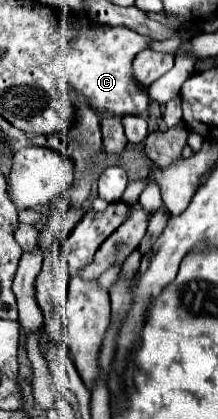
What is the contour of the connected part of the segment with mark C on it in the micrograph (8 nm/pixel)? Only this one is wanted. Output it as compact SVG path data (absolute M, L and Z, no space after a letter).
M83 20L83 26L79 26L79 32L75 36L73 42L69 42L67 46L67 52L65 54L59 54L55 56L47 66L45 70L53 76L59 76L63 78L73 90L77 90L85 102L91 106L91 108L97 108L97 112L105 110L105 112L111 112L113 116L125 116L125 114L145 114L149 110L149 104L151 104L151 96L149 96L149 88L143 86L135 74L133 74L133 58L141 52L141 50L147 50L151 48L151 38L149 36L143 36L143 34L137 34L125 26L93 26L89 24L89 20Z

